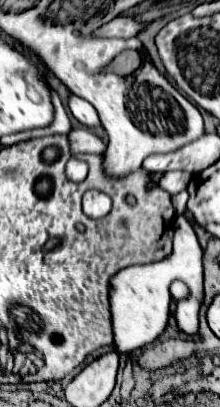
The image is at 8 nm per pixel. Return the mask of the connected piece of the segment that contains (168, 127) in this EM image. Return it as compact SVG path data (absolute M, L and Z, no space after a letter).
M62 31L62 33L58 33L58 47L56 49L36 49L36 47L32 49L32 53L38 55L40 61L46 67L50 67L50 71L74 95L90 101L98 109L100 121L110 137L106 151L102 153L102 163L104 163L108 177L128 177L130 173L140 169L142 161L148 155L176 151L176 149L180 149L180 147L188 145L190 141L204 135L204 121L202 121L200 111L176 87L172 87L170 81L158 73L158 69L136 69L132 75L126 75L126 77L120 77L116 73L106 71L106 67L114 61L114 57L118 53L122 53L124 49L142 51L142 43L140 41L122 41L122 39L98 39L98 37L90 37L88 31L70 31L70 33Z

